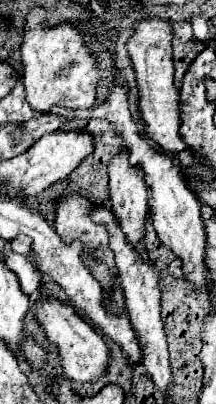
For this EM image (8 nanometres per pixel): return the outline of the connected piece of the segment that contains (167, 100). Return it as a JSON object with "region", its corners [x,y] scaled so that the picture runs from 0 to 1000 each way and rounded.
{"region":[[[681,47],[625,57],[625,82],[588,106],[644,215],[644,280],[671,300],[671,329],[727,349],[773,379],[819,384],[866,359],[829,334],[829,225],[801,210],[801,146],[792,146],[792,67],[745,47]]]}

